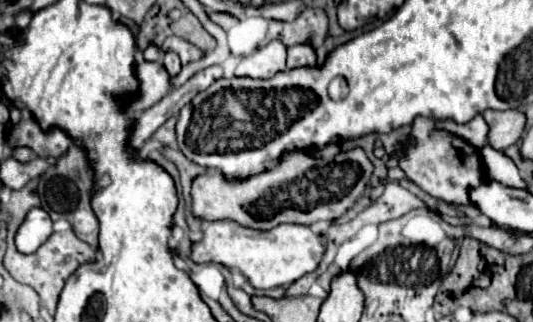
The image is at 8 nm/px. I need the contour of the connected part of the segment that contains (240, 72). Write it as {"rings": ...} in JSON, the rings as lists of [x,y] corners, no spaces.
{"rings":[[[271,41],[251,57],[243,59],[235,69],[235,75],[253,79],[271,79],[279,71],[287,71],[287,47],[281,41]]]}

